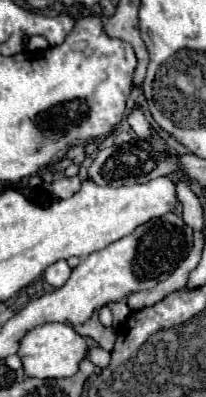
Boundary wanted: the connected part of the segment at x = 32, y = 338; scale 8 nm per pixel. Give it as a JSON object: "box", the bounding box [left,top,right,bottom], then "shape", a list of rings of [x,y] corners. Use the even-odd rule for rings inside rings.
{"box":[18,324,88,378],"shape":[[[44,324],[30,330],[22,342],[18,354],[28,376],[32,378],[70,378],[78,372],[78,364],[88,354],[88,342],[68,324]]]}

